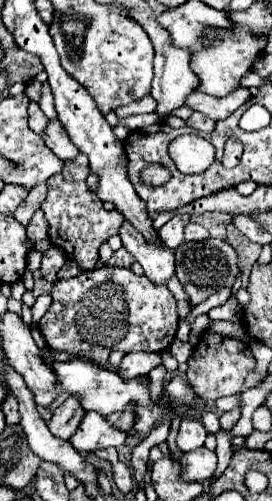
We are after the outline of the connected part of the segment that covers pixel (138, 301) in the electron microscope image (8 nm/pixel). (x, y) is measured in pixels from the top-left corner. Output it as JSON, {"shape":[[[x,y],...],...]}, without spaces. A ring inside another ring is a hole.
{"shape":[[[109,267],[83,271],[71,279],[59,279],[53,285],[53,305],[39,321],[49,349],[65,351],[69,357],[87,357],[105,367],[111,351],[165,351],[179,325],[177,301],[165,285],[151,283],[145,275],[137,277],[129,268]]]}

